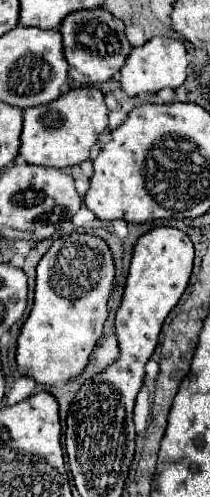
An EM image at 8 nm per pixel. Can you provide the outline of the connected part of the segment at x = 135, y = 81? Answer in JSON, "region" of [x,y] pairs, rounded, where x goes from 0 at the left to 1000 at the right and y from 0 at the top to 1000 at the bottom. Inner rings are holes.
{"region":[[[743,72],[705,80],[686,93],[629,97],[581,145],[581,181],[619,193],[657,189],[705,189],[705,185],[752,185],[771,177],[848,177],[886,161],[886,97],[857,76],[800,76],[800,72]]]}

